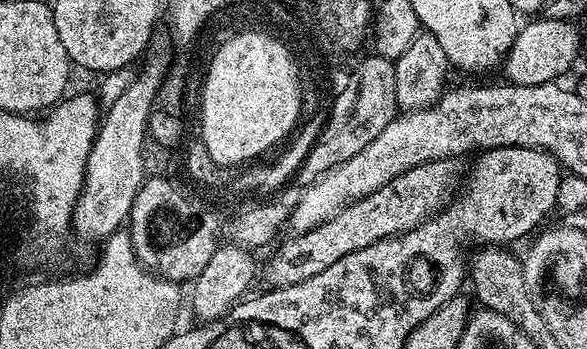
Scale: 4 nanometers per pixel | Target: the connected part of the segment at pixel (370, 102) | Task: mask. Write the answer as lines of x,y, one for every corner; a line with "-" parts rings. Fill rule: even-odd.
370,55
370,57
362,56
360,60
361,62
354,64
352,66
352,70
355,73
353,76
352,84
349,84
348,89
345,89
344,93
341,95
340,101
337,101
337,105
335,110
333,111
333,116
331,118
327,118
323,124
320,126
321,134
316,134
317,141
317,149
313,150
313,153
310,154
308,159
304,159
302,161
302,165
297,169
295,174
295,181
298,181
298,186
304,187
306,185
310,185
311,183
315,183
315,179
319,179
324,173
327,171
331,171
335,167
339,167
339,163
347,163
347,159
352,159
354,155
359,155
359,151
363,151
363,147
367,147
367,143
371,143
371,139
375,139
375,135
379,135
379,131
383,131
383,127
387,127
387,123
391,123
393,118
398,116
399,110
397,108
397,100
395,99
395,67
393,66
393,62
387,60
385,57
378,57
376,55

